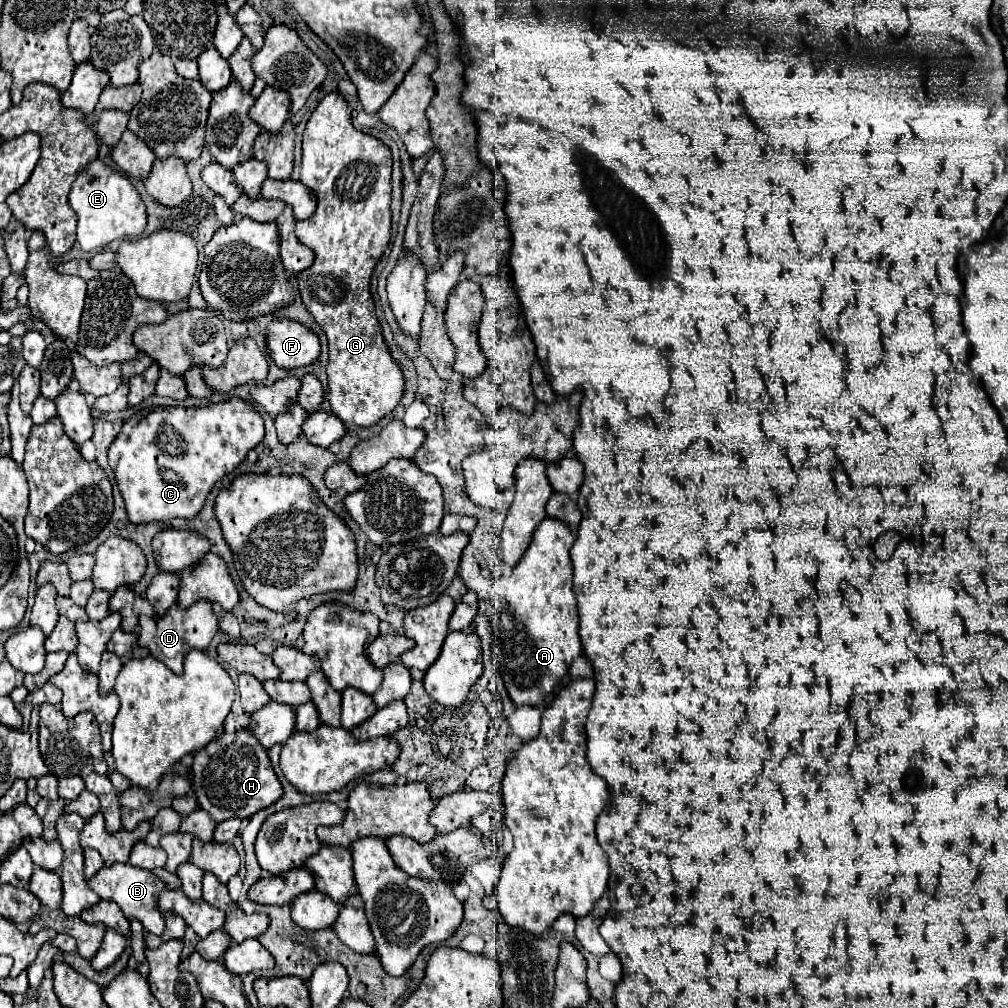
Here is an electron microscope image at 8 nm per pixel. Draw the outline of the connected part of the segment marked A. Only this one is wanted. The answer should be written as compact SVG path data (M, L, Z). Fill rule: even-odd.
M544 518L534 532L534 538L512 570L510 578L498 580L492 596L492 624L496 634L494 644L494 660L498 664L498 672L506 684L508 696L514 706L542 706L544 698L562 682L574 658L582 654L580 636L578 636L578 612L576 612L576 598L572 592L572 560L570 548L576 536L572 530L554 518Z

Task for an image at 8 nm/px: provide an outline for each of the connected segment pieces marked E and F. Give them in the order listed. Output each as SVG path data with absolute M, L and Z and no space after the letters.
M102 160L90 162L82 174L78 174L68 200L78 214L78 244L84 252L102 250L114 240L136 238L146 228L146 206L140 194L126 176L114 172Z
M274 320L266 330L266 346L278 368L294 370L312 364L320 356L320 340L300 322Z

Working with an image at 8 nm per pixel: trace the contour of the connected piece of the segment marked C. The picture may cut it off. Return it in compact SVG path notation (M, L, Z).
M230 398L208 408L152 408L150 412L134 414L124 422L120 434L108 450L108 462L126 502L128 520L132 524L148 524L168 522L174 518L194 518L202 510L214 484L222 476L230 474L248 456L248 452L262 442L262 438L262 416L250 402L240 398Z

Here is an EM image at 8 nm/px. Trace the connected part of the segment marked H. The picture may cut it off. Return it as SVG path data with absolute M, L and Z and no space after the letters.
M238 730L232 734L222 732L206 748L194 754L192 792L196 794L200 808L206 810L214 822L226 818L250 818L258 810L278 802L284 794L266 750L250 730Z

